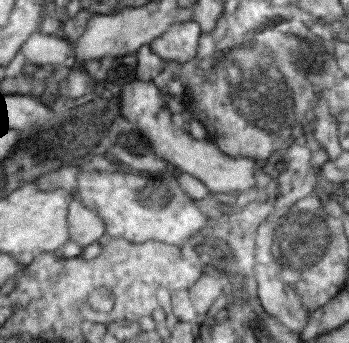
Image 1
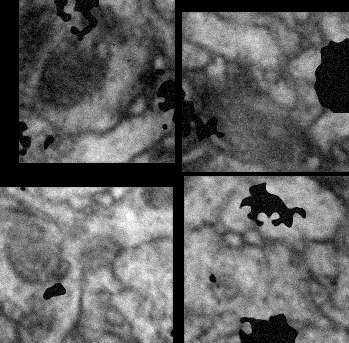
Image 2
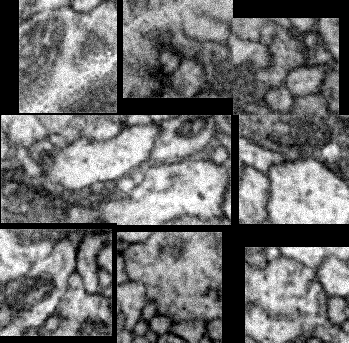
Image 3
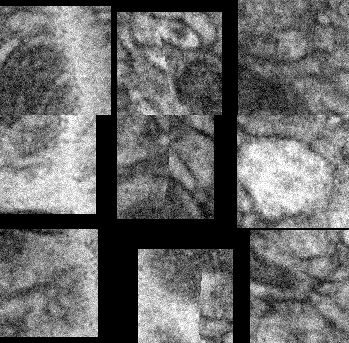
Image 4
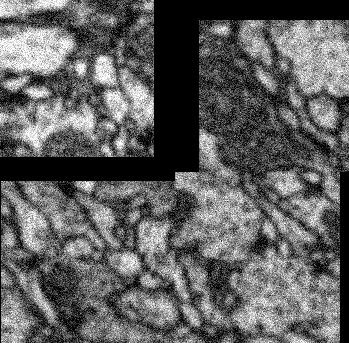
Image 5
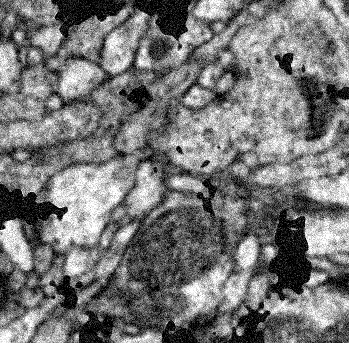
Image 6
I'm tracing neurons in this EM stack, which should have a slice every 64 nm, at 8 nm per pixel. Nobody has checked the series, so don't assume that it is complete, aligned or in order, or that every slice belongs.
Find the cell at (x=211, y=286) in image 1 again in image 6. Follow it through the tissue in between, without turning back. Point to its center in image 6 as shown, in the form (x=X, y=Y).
(x=248, y=250)

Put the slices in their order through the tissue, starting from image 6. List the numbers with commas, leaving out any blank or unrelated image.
6, 5, 4, 3, 2, 1

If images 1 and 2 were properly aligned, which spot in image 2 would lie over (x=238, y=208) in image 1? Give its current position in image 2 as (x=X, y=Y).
(x=77, y=207)

